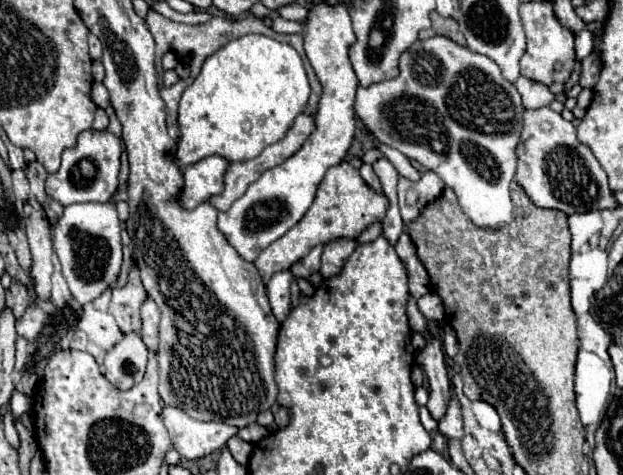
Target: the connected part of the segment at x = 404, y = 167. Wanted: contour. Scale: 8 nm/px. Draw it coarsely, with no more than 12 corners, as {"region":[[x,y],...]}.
{"region":[[376,146],[396,166],[402,176],[414,182],[420,180],[420,172],[412,168],[410,160],[398,150]]}

